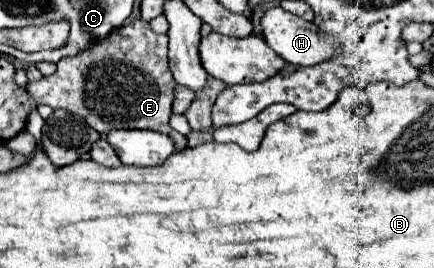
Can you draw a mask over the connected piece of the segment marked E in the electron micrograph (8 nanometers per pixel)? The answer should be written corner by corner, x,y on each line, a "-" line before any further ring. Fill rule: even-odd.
136,20
114,30
92,50
76,58
64,58
52,76
28,82
28,94
38,104
80,114
100,134
108,134
116,128
148,128
168,134
176,150
184,150
188,146
186,136
172,130
168,124
176,82
168,70
166,48
168,34
156,34
148,22
-
100,50
104,50
104,58
100,58

